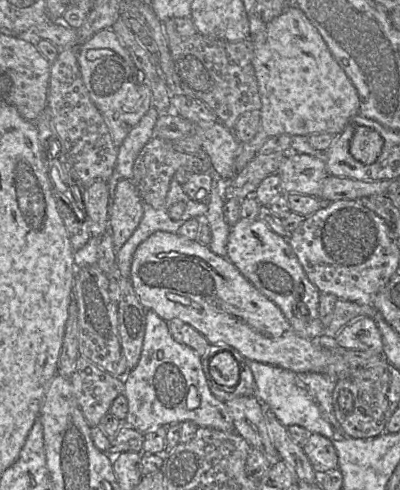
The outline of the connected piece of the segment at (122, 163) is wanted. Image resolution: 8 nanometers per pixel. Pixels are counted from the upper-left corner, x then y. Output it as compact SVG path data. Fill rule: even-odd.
M151 106L119 146L115 169L108 180L111 200L113 200L113 193L119 180L132 181L134 162L144 146L153 138L153 130L158 117L158 111Z

